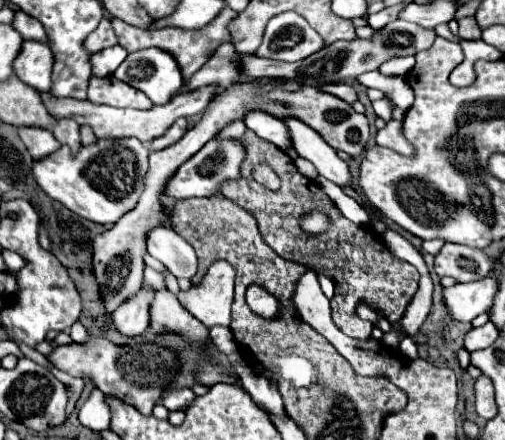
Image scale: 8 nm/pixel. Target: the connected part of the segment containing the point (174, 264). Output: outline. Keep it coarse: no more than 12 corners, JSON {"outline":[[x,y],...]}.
{"outline":[[171,226],[147,232],[147,252],[177,278],[197,272],[193,246]]}

